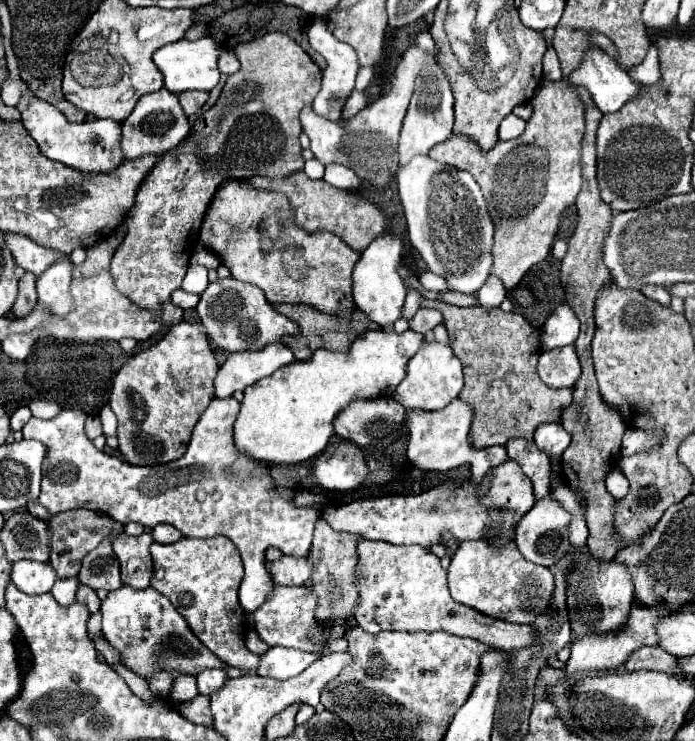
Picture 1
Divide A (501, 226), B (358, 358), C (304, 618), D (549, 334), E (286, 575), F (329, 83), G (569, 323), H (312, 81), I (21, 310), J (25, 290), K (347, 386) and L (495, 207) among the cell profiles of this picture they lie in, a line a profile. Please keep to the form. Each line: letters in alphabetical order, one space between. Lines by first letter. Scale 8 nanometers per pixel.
A L
B K
C
D G
E
F
H
I J

